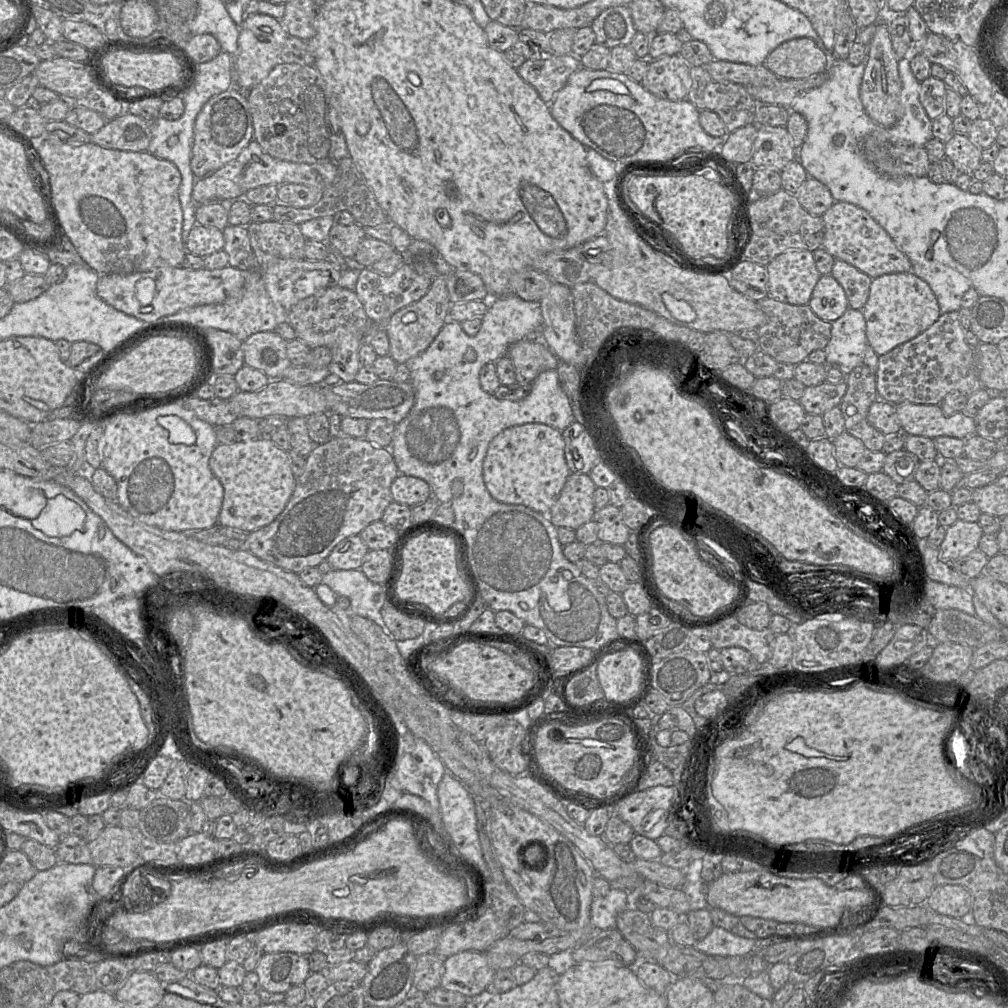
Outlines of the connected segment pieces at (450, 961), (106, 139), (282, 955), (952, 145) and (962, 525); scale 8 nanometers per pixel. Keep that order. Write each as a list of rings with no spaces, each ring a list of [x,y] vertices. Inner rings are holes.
[[[461,951],[444,959],[440,987],[474,998],[486,990],[496,971],[490,966],[485,952]]]
[[[124,111],[120,116],[107,120],[98,132],[92,134],[91,142],[107,149],[145,152],[151,138],[151,123]]]
[[[292,952],[264,953],[254,971],[262,988],[272,993],[303,985],[311,973],[307,956]]]
[[[954,133],[945,143],[945,156],[960,174],[972,174],[982,162],[980,149],[968,135]]]
[[[958,519],[947,527],[946,535],[939,549],[946,561],[955,561],[967,556],[979,547],[984,532],[978,522]]]

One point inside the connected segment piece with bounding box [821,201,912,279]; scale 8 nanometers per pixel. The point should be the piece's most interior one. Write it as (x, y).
(850, 234)

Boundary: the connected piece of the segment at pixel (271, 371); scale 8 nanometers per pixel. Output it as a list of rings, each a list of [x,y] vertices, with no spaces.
[[[274,331],[258,332],[243,341],[244,363],[264,372],[270,379],[283,377],[284,371],[293,366],[287,356],[287,342]]]

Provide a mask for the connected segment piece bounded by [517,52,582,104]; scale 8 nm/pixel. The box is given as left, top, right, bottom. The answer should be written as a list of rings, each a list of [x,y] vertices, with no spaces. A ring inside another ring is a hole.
[[[546,52],[539,59],[526,60],[517,71],[537,91],[540,98],[550,104],[569,77],[580,67],[580,59],[572,53],[554,55]]]

